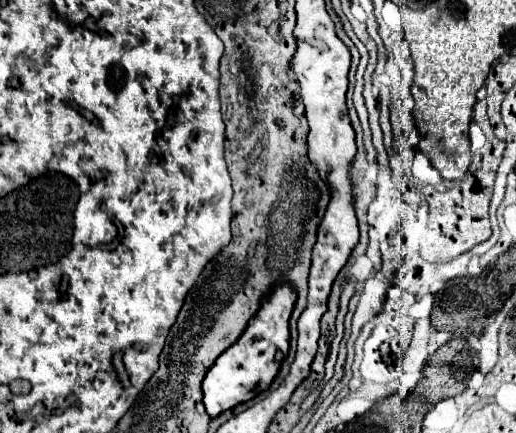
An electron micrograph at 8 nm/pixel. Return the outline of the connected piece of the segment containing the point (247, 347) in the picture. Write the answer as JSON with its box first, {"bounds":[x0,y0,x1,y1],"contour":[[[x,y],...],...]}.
{"bounds":[203,284,297,416],"contour":[[[279,284],[261,300],[261,308],[257,316],[249,320],[245,332],[227,352],[223,352],[215,364],[209,368],[203,380],[203,402],[209,416],[219,416],[221,412],[235,408],[241,402],[255,398],[265,392],[281,366],[281,352],[289,350],[289,316],[293,312],[293,304],[297,300],[297,292],[293,292],[291,284]]]}

